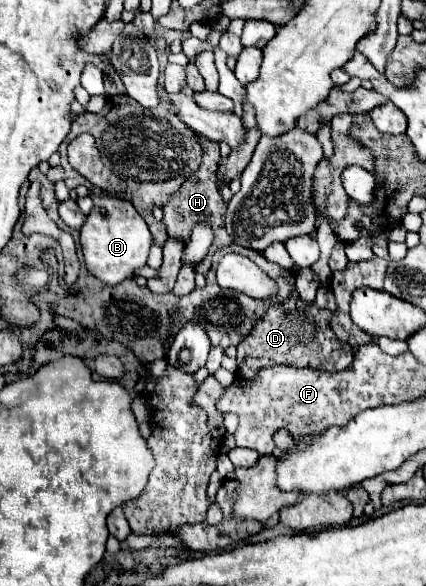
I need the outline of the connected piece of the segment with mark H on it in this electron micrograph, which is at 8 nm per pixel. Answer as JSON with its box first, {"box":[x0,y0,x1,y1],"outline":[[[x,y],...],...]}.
{"box":[162,137,232,273],"outline":[[[202,137],[202,147],[204,147],[204,163],[200,165],[200,169],[196,171],[196,175],[189,177],[162,209],[163,222],[166,225],[167,235],[170,239],[176,239],[176,241],[180,241],[180,243],[186,243],[186,241],[190,239],[192,229],[194,229],[196,225],[200,225],[200,223],[206,223],[206,225],[212,229],[214,241],[212,241],[212,245],[210,245],[210,251],[208,251],[206,259],[200,261],[200,263],[196,263],[196,267],[194,267],[194,269],[200,269],[200,267],[202,267],[202,271],[206,273],[208,263],[210,263],[210,257],[212,257],[218,249],[232,245],[232,237],[230,237],[230,235],[226,233],[226,229],[224,229],[224,215],[226,215],[228,203],[220,197],[218,187],[216,187],[216,171],[218,171],[218,161],[220,161],[220,147],[218,147],[218,143],[212,143],[212,145],[210,145],[204,137]]]}

